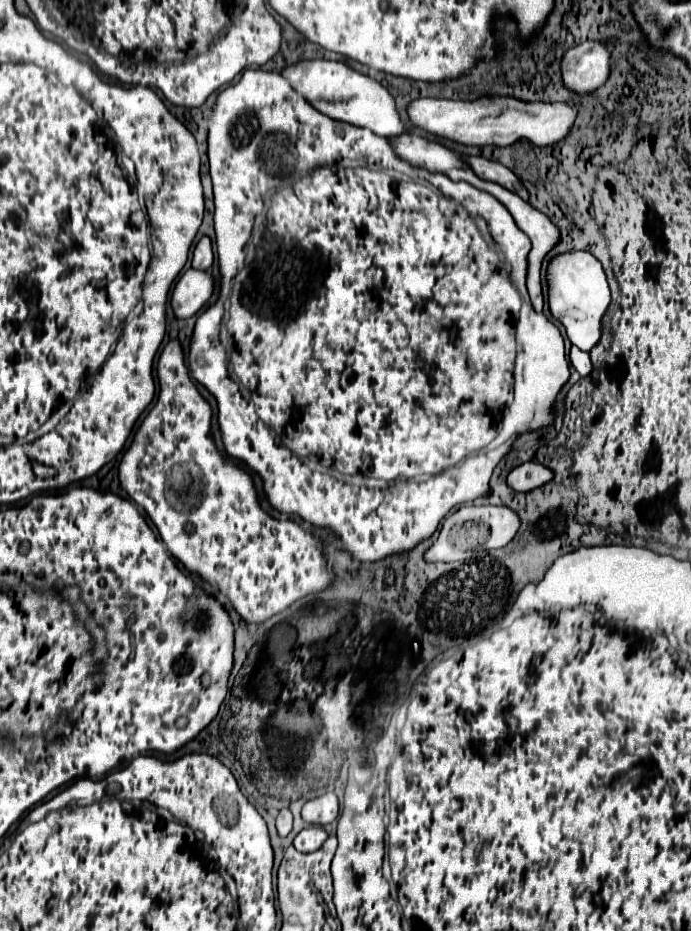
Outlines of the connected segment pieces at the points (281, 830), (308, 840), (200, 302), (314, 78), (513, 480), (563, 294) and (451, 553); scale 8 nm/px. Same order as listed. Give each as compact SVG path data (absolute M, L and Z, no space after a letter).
M281 809L277 815L277 833L279 837L287 837L293 827L293 815L289 809Z
M313 825L313 827L305 827L305 829L295 837L293 845L295 845L295 849L301 851L301 853L313 853L313 851L317 851L317 849L325 843L325 839L327 839L325 829L319 827L319 825Z
M187 269L171 293L171 307L177 319L189 319L207 305L213 295L213 277L207 271Z
M327 59L299 61L295 65L287 65L285 69L281 69L279 75L285 77L289 85L307 99L307 103L311 103L317 111L325 113L335 121L343 121L355 127L365 127L381 137L397 137L409 133L401 121L395 97L381 83L351 69L343 61L327 61Z
M529 461L529 463L523 463L523 465L515 467L509 473L507 483L515 491L533 491L533 489L549 483L551 479L553 479L551 469L547 469L545 465L541 465L537 461Z
M571 251L551 261L547 277L549 277L549 309L553 317L563 323L567 337L573 345L591 351L601 339L603 333L601 319L611 303L611 293L601 263L587 251Z
M463 505L455 513L445 517L439 539L425 553L425 559L427 561L447 561L447 563L449 561L465 561L469 557L469 553L477 547L501 549L515 537L519 525L521 525L519 515L505 505L499 505L499 507L495 507L495 505L483 505L483 507Z

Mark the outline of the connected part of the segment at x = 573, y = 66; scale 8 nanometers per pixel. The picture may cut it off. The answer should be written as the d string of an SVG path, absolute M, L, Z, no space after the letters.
M585 41L571 47L561 57L563 85L573 93L591 93L609 77L609 47L597 41Z

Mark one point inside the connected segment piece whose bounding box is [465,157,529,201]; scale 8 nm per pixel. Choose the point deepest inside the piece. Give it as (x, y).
(491, 170)

